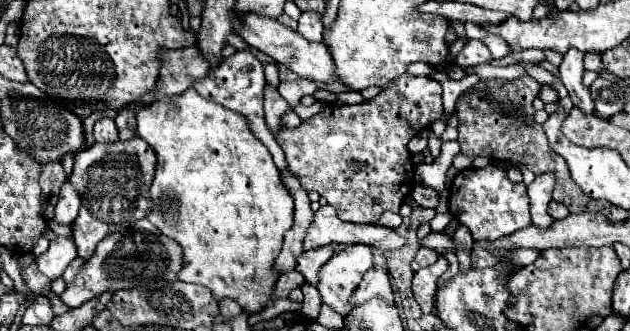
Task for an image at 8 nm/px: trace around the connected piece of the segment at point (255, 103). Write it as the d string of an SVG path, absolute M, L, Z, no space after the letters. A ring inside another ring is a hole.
M240 49L232 57L224 57L202 79L196 79L192 83L192 89L196 89L204 99L220 103L222 107L232 109L232 111L240 113L242 117L246 117L248 127L254 133L254 137L260 139L268 147L268 151L274 157L276 167L284 169L284 165L286 165L284 151L280 149L280 145L276 143L274 135L270 133L270 129L268 129L268 125L264 121L264 109L262 109L262 103L264 103L264 85L266 85L266 79L264 79L264 67L262 67L262 63L252 55L250 49Z

